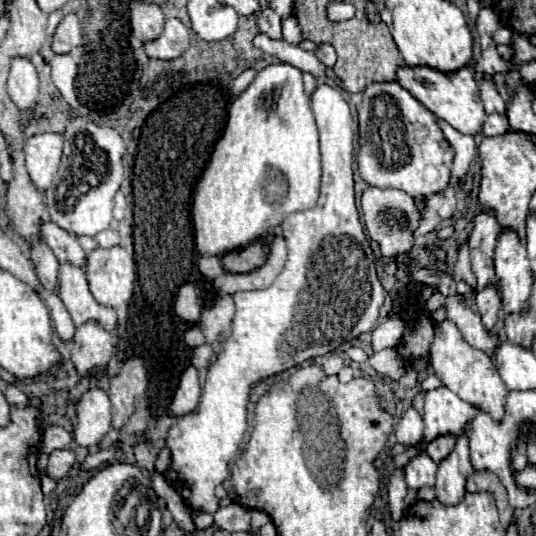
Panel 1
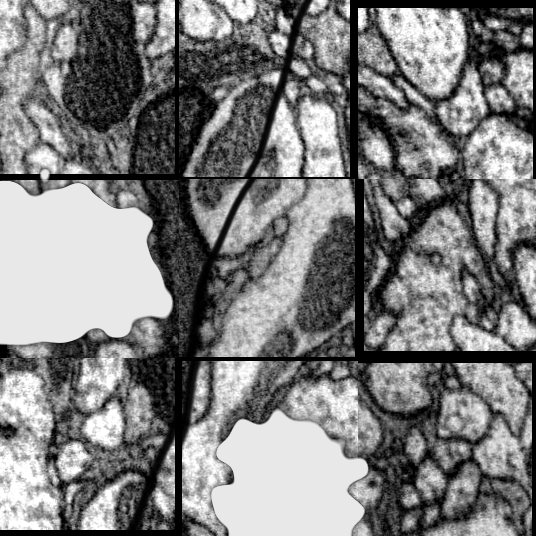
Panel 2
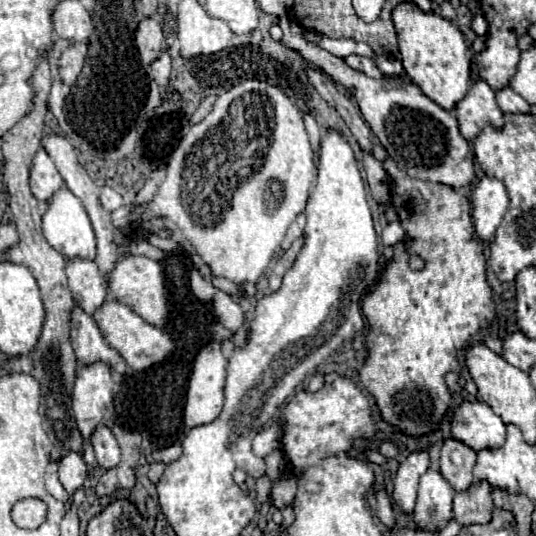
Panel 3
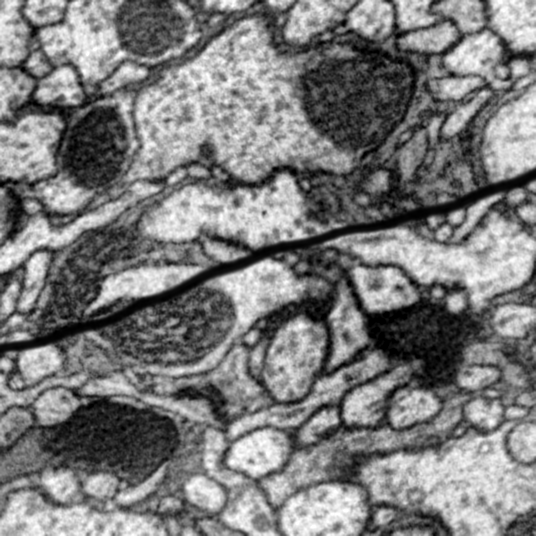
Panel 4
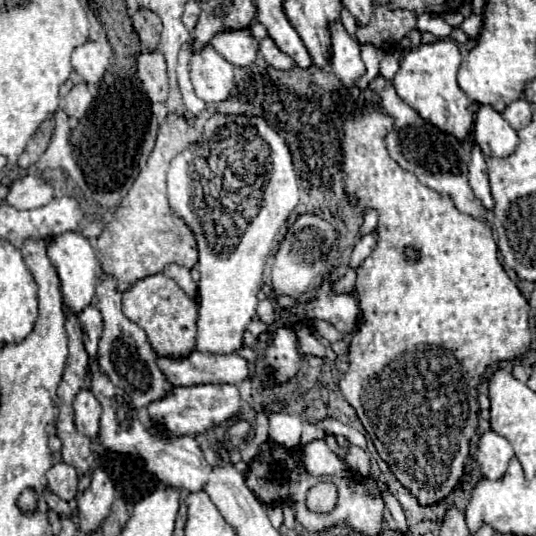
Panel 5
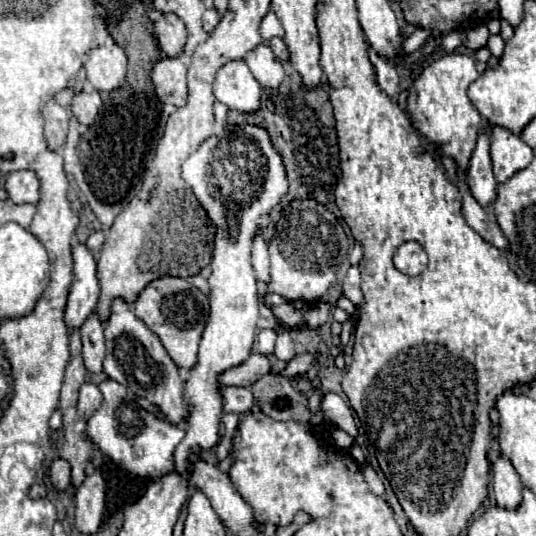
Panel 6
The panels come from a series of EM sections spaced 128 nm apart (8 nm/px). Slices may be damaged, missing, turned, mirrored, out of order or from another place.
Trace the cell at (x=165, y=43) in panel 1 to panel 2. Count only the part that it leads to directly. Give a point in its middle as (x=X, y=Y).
(x=169, y=11)

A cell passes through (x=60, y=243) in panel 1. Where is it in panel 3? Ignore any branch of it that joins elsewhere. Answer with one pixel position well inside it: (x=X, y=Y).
(x=85, y=281)

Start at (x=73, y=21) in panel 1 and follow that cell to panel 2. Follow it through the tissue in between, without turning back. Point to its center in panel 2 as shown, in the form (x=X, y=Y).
(x=65, y=49)

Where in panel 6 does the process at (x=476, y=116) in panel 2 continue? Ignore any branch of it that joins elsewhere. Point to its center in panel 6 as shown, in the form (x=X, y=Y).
(x=510, y=154)

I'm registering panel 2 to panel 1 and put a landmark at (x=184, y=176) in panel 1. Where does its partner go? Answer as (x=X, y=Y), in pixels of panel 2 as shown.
(x=184, y=164)

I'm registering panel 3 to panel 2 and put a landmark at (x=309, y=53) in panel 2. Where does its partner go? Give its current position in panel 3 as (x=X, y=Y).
(x=324, y=52)

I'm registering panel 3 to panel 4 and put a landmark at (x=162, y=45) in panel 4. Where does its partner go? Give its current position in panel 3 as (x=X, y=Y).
(x=511, y=237)

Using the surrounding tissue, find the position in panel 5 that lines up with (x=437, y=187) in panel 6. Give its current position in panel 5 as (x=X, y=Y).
(x=432, y=183)

